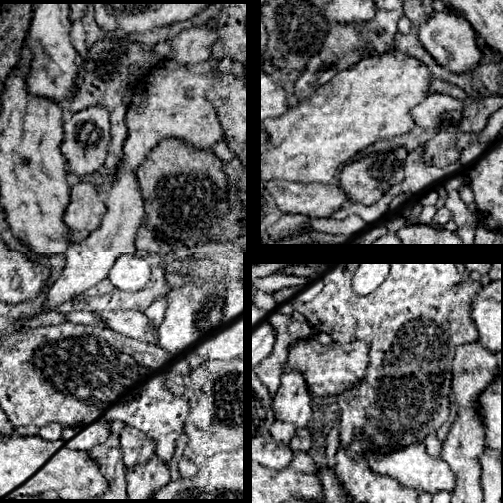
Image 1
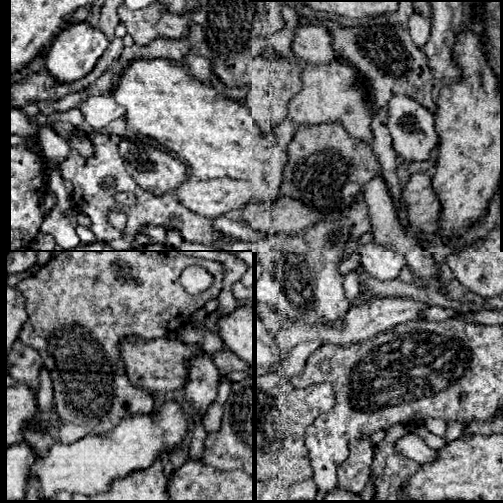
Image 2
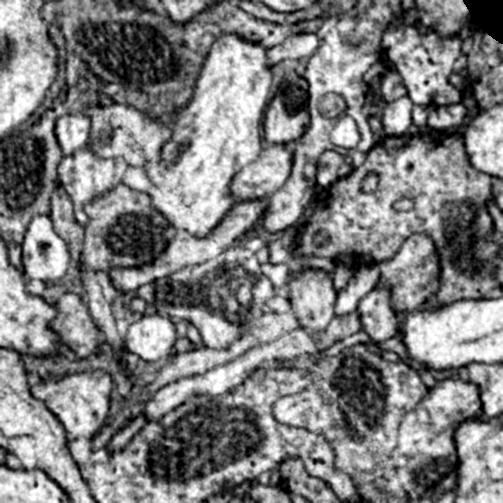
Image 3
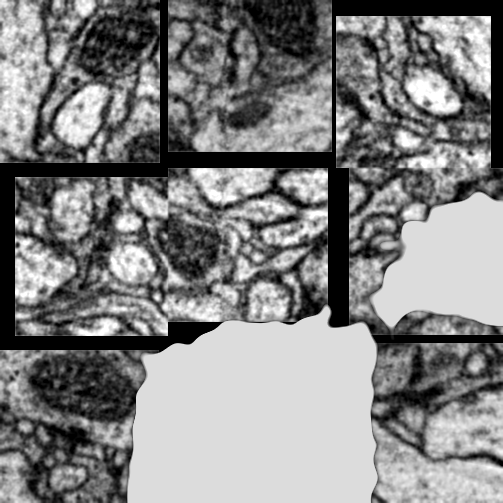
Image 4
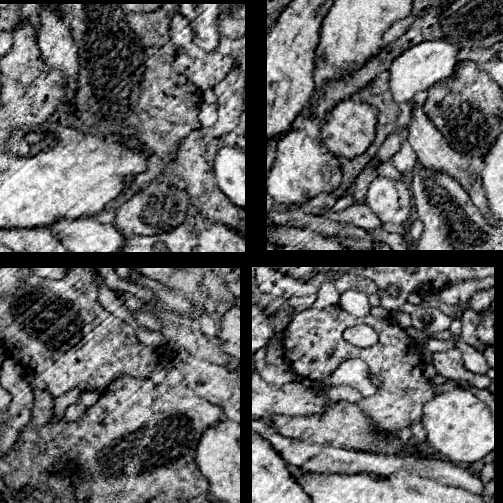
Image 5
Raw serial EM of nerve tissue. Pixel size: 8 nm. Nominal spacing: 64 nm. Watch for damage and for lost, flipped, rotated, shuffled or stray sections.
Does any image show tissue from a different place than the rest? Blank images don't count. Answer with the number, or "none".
none

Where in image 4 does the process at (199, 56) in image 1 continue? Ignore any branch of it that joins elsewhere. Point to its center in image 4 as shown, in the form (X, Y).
(177, 35)

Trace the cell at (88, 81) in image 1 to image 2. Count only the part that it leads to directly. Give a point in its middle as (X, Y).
(382, 54)

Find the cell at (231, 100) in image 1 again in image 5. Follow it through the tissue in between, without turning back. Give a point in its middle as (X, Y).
(23, 66)

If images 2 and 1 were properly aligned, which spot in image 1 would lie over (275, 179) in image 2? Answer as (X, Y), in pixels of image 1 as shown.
(226, 193)

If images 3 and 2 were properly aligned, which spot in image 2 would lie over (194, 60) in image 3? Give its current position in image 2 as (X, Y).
(189, 63)

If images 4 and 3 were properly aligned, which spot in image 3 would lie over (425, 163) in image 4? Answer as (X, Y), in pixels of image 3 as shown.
(334, 55)

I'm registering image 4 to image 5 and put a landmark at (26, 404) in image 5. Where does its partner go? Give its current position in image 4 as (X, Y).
(97, 473)

